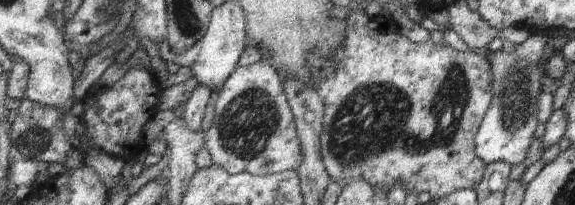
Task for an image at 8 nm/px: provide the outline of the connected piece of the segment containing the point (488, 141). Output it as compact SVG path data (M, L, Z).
M540 33L529 34L526 41L522 41L520 45L512 45L513 48L509 52L502 49L500 51L492 51L491 57L486 58L489 62L490 73L493 73L492 79L492 92L493 101L489 105L488 111L485 113L484 119L481 121L480 127L477 129L476 137L473 140L475 147L475 154L481 159L485 165L494 163L494 161L502 161L510 165L517 165L522 163L526 151L532 142L532 133L538 125L536 121L536 96L540 92L540 80L545 76L544 74L544 61L548 57L550 50L549 38Z

